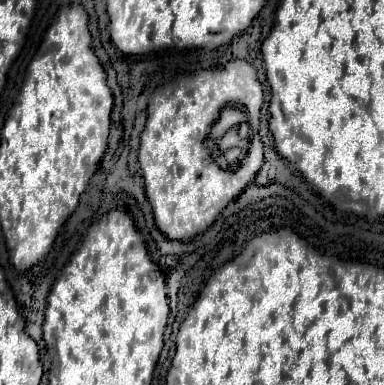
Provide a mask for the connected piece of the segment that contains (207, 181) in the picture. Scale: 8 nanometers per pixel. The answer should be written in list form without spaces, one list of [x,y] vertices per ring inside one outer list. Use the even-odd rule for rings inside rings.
[[[236,59],[230,61],[222,71],[198,71],[198,73],[181,74],[170,85],[164,85],[162,89],[154,91],[148,107],[148,121],[140,137],[140,171],[144,179],[144,191],[150,201],[154,219],[158,229],[172,241],[190,241],[196,235],[204,233],[216,217],[222,213],[222,209],[234,201],[256,177],[258,169],[264,161],[264,149],[262,141],[258,137],[258,125],[260,125],[260,107],[264,103],[262,85],[256,77],[254,67],[248,61]],[[224,107],[236,107],[246,113],[250,123],[250,149],[246,157],[240,161],[240,167],[236,171],[222,169],[206,149],[206,137],[212,129],[212,125],[218,121],[220,111]]]

